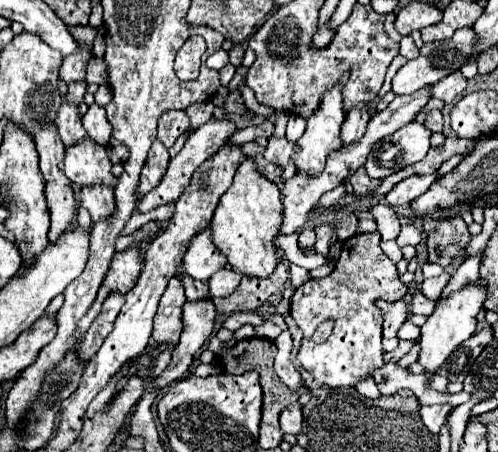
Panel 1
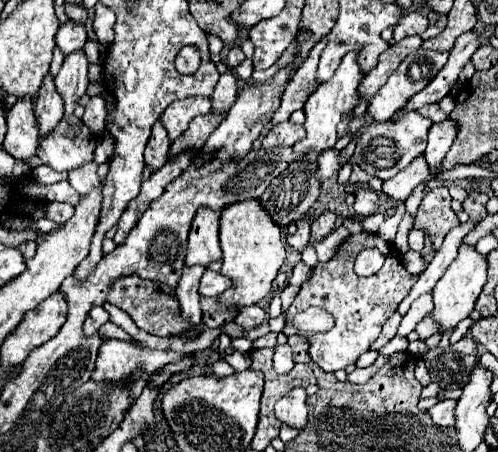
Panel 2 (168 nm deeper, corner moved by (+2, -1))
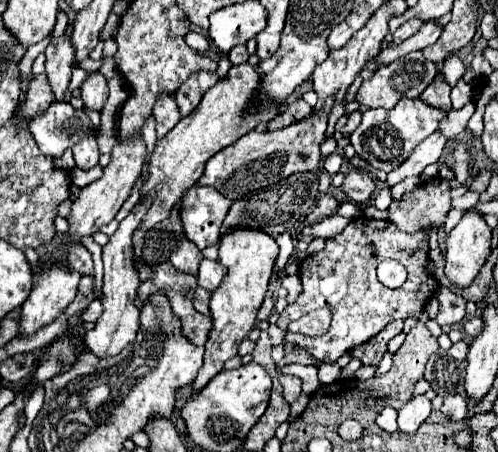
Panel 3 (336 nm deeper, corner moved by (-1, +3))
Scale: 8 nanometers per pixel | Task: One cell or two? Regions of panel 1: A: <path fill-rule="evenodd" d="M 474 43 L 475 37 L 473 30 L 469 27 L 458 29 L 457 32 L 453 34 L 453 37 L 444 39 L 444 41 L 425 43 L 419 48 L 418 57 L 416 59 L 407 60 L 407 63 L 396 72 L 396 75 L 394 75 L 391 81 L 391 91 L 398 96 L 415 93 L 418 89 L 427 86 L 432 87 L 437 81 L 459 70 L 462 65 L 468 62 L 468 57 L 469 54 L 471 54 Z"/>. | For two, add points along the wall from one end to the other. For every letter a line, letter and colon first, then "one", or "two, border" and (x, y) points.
A: one

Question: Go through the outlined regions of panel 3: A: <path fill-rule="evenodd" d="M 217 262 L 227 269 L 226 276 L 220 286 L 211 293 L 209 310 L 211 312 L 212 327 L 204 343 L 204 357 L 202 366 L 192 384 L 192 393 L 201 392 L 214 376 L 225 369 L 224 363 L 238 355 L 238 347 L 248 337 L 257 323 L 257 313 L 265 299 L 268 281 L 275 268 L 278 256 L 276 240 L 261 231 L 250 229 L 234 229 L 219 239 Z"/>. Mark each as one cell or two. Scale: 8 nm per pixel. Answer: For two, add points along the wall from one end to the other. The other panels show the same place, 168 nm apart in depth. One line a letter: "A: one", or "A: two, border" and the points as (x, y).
A: one

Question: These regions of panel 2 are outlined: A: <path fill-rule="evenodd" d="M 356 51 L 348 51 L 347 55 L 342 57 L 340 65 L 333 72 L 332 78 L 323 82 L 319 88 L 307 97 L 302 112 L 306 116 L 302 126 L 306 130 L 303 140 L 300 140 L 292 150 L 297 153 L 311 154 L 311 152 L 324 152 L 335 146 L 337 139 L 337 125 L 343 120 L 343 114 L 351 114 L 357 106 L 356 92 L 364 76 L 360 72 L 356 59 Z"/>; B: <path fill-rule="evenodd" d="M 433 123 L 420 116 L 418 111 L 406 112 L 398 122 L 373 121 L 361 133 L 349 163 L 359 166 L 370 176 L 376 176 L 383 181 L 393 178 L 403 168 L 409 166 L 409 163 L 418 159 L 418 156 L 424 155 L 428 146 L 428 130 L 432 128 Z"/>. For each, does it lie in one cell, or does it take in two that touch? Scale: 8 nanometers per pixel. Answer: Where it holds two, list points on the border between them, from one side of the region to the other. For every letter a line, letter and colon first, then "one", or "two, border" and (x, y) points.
A: one
B: one

